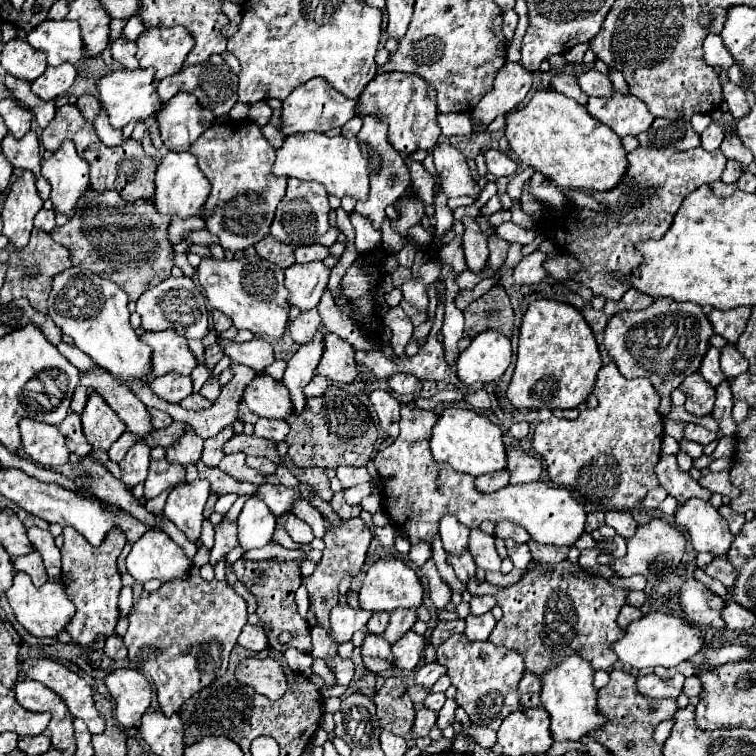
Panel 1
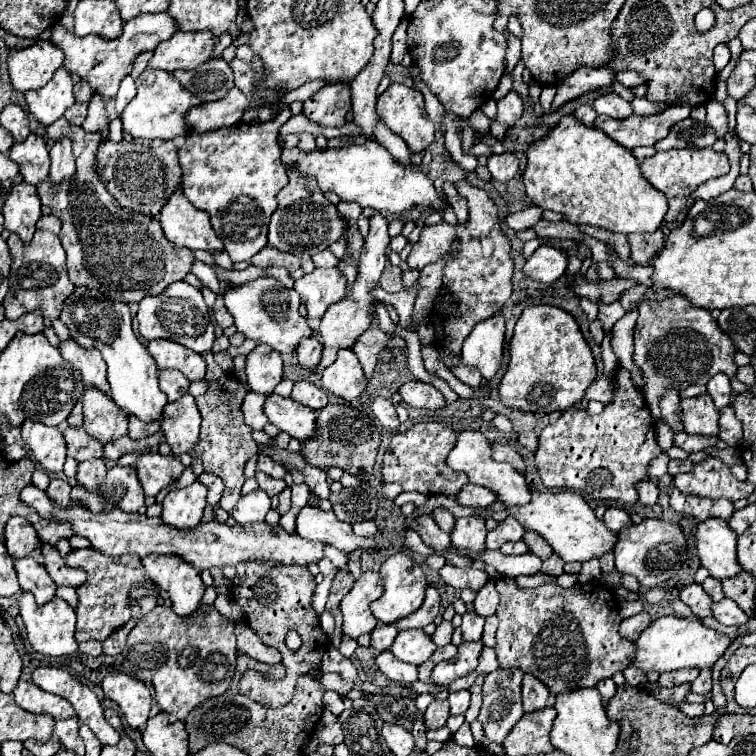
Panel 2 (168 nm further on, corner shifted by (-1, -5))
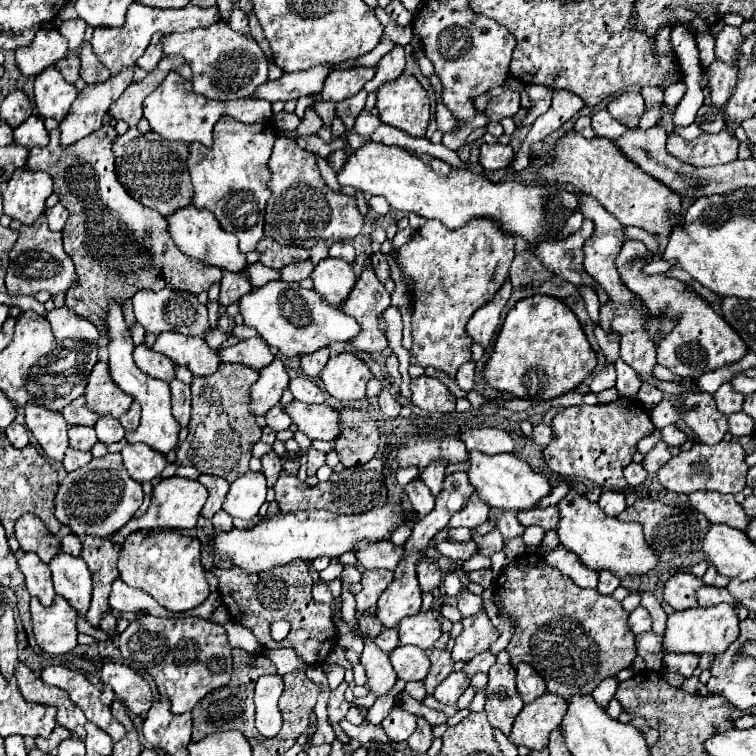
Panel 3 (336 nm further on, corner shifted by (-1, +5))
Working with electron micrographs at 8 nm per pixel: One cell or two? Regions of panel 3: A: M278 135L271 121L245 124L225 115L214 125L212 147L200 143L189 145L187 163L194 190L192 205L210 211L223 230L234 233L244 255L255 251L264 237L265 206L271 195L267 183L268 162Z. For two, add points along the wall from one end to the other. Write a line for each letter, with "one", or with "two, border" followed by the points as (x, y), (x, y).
A: one

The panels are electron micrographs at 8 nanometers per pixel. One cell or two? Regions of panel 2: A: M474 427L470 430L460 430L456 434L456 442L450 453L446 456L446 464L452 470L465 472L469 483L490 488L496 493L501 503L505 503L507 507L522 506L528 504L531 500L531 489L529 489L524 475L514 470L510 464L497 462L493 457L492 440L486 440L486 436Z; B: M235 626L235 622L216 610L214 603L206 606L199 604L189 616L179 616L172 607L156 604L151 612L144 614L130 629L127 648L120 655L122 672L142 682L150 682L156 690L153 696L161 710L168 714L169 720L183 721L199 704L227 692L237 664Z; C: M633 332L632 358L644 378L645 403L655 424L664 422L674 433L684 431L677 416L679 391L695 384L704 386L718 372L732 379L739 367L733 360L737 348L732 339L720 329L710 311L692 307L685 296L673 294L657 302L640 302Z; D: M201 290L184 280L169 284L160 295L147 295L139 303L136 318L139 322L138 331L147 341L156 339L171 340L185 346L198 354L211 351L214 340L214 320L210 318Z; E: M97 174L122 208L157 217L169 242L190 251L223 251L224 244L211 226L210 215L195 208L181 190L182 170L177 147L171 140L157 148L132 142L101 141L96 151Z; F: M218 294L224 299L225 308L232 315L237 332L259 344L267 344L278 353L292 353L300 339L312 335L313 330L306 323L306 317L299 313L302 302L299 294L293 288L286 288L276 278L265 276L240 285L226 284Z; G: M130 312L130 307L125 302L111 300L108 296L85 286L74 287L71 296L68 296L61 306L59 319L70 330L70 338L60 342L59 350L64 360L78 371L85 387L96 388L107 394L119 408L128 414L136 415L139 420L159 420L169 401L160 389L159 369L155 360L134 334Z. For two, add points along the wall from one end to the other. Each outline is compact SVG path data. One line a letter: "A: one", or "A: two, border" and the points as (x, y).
A: one
B: one
C: two, border (678, 391), (675, 388), (669, 388), (659, 398), (659, 409), (663, 421)
D: one
E: two, border (180, 187), (162, 206), (156, 214), (157, 216)
F: one
G: two, border (70, 337), (82, 347), (94, 348), (99, 353), (106, 366), (111, 396)

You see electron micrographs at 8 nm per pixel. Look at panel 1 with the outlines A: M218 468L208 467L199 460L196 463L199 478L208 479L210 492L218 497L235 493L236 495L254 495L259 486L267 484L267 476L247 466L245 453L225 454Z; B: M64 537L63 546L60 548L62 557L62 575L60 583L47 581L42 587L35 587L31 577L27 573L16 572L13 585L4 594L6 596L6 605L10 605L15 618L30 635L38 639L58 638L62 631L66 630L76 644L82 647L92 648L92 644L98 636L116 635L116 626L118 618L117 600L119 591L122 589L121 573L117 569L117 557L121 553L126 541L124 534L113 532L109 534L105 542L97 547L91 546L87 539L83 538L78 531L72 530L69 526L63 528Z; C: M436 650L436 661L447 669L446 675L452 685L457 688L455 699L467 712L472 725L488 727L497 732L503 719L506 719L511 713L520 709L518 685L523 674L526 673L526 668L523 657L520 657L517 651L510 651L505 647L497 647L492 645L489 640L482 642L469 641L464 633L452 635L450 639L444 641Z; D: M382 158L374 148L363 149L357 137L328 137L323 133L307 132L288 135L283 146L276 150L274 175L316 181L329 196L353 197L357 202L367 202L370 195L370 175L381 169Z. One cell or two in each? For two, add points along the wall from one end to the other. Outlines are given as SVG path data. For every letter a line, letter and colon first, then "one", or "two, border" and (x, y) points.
A: two, border (218, 468), (237, 480), (254, 482), (258, 486)
B: two, border (61, 581), (66, 596), (74, 604), (75, 608), (74, 614), (66, 625), (66, 629)
C: one
D: one

